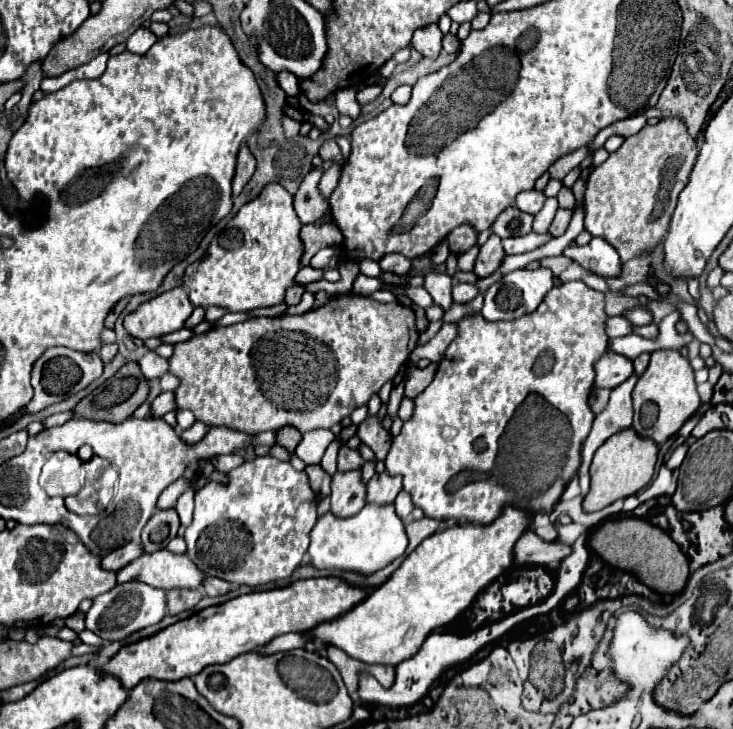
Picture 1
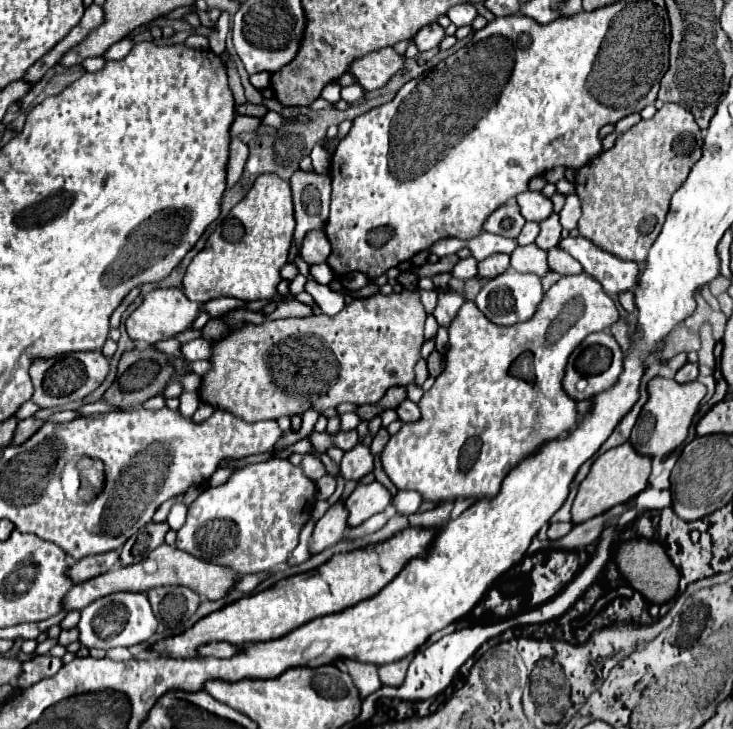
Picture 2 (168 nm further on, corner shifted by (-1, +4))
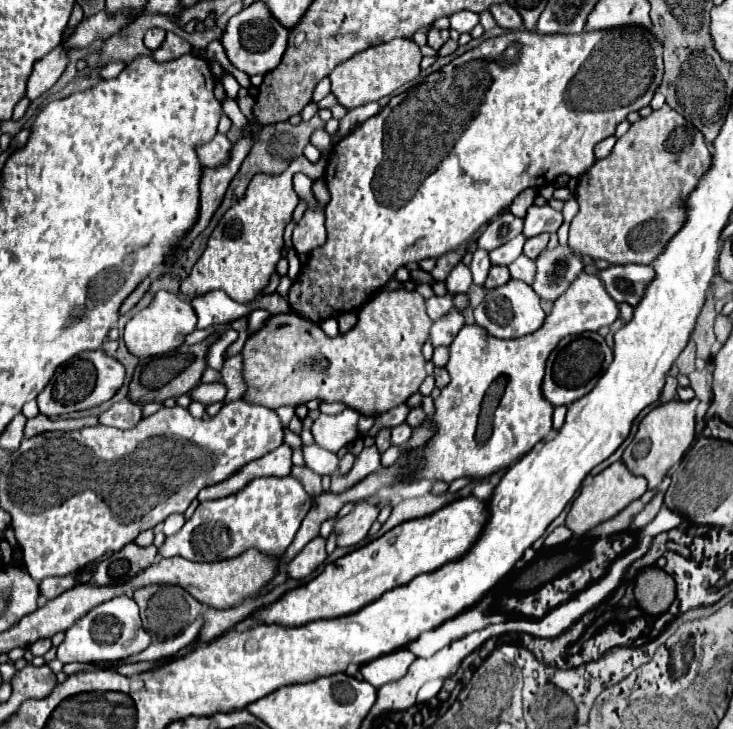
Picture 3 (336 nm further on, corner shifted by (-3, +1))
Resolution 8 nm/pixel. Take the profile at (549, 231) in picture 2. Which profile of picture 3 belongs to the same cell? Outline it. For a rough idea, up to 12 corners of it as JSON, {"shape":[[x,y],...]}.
{"shape":[[548,234],[526,240],[524,256],[534,260],[546,248]]}

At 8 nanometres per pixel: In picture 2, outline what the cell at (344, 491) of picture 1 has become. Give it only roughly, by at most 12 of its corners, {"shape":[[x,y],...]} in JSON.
{"shape":[[344,499],[316,523],[310,551],[342,541],[348,525]]}

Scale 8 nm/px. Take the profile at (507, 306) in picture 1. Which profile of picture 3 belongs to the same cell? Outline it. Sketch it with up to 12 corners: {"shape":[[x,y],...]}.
{"shape":[[510,280],[486,290],[474,320],[490,336],[512,340],[544,324],[540,298]]}

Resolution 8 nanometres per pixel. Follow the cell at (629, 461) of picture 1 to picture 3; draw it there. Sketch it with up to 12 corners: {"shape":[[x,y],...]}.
{"shape":[[614,462],[584,486],[566,526],[584,536],[646,492]]}

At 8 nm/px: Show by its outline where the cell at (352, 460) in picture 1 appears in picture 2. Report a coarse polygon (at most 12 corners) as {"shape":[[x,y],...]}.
{"shape":[[360,445],[346,451],[340,473],[360,481],[374,469],[370,449]]}

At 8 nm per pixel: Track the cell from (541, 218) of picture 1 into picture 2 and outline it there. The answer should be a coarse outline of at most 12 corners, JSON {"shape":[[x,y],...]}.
{"shape":[[528,221],[518,235],[518,245],[534,243],[540,223]]}

